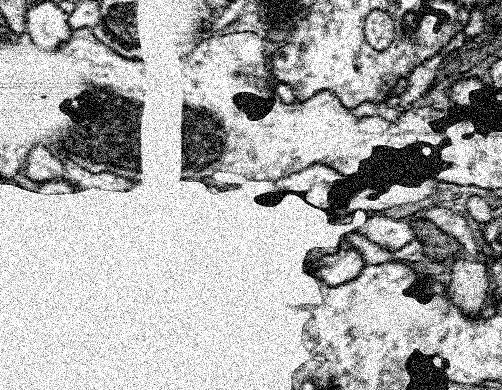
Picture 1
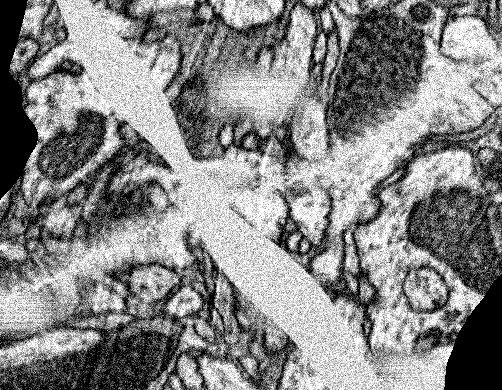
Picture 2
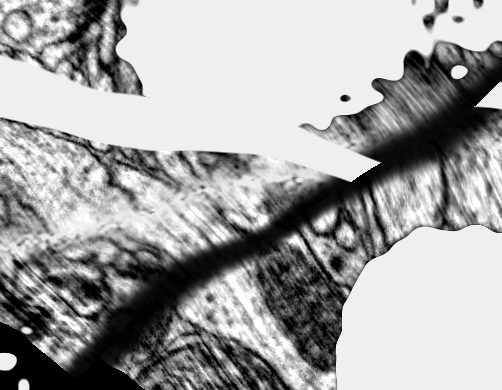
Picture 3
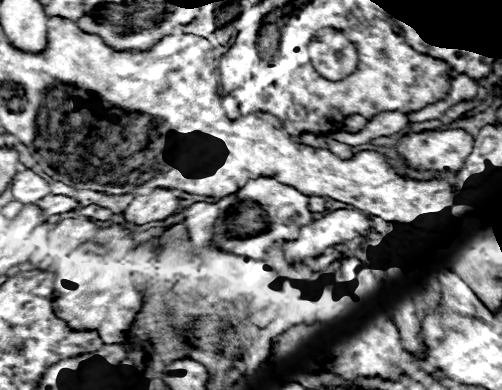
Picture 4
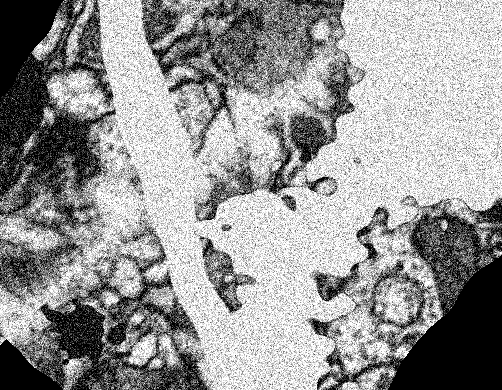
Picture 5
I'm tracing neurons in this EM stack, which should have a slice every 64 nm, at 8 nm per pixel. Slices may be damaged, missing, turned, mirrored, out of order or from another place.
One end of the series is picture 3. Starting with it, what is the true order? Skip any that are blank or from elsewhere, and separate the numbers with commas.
3, 1, 4, 5, 2

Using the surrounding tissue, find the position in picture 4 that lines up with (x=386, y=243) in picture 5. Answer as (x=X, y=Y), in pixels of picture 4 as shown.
(x=292, y=92)

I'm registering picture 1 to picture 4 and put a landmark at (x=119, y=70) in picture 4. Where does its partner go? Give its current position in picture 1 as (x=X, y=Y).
(x=131, y=69)

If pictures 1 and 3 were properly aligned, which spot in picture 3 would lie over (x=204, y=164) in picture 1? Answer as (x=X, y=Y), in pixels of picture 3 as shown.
(x=289, y=248)

